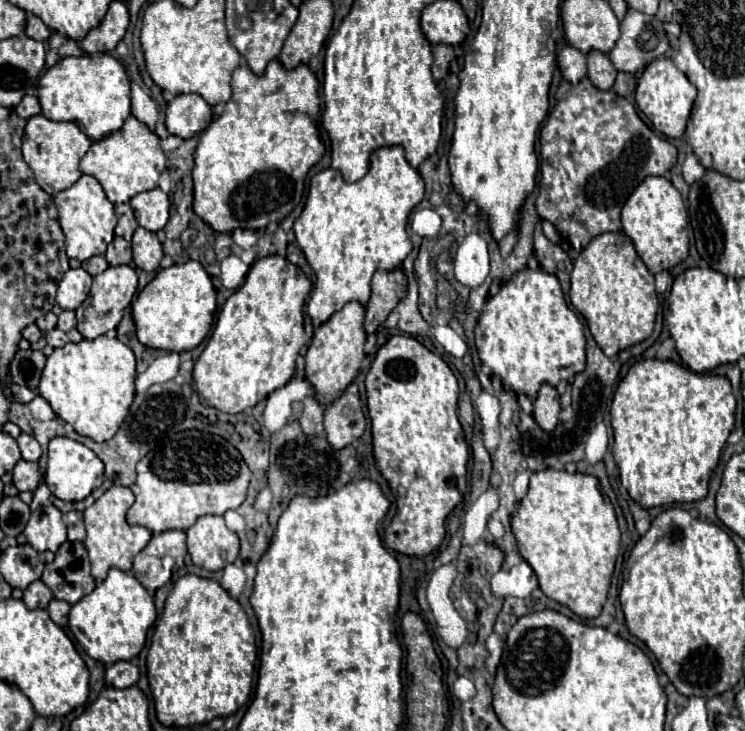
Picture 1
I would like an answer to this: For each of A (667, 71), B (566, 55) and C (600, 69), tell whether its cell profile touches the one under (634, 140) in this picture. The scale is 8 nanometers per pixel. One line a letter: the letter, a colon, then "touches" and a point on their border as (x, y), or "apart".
A: touches (650, 124)
B: touches (576, 83)
C: touches (595, 86)

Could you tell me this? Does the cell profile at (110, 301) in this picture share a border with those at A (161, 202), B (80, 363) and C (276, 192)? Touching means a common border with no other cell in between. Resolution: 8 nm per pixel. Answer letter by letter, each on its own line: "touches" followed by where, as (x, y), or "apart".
A: apart
B: touches (96, 337)
C: apart

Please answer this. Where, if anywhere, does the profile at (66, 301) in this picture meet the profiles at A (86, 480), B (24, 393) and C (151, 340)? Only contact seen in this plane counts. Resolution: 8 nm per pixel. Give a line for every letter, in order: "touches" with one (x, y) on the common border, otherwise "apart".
A: apart
B: apart
C: apart

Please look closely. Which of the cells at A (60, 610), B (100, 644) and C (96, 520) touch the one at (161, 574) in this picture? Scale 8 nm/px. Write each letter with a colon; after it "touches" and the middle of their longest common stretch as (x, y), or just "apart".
A: apart
B: touches (141, 584)
C: touches (139, 552)

